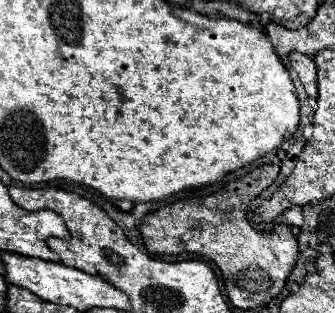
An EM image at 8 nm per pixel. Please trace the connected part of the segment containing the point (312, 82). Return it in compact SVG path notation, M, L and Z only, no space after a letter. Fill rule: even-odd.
M291 52L289 56L293 70L297 72L301 84L305 86L305 92L309 98L317 98L317 68L311 56L303 56L297 52Z

